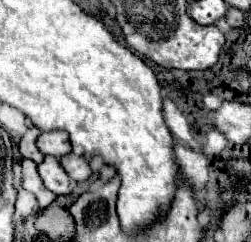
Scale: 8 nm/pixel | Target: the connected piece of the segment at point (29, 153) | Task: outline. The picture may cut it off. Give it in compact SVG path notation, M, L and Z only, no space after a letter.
M30 127L30 129L22 135L22 139L20 139L20 143L18 143L20 155L26 157L26 159L32 159L34 163L40 163L42 157L44 157L44 155L36 149L36 137L38 137L38 135L40 135L40 129Z

